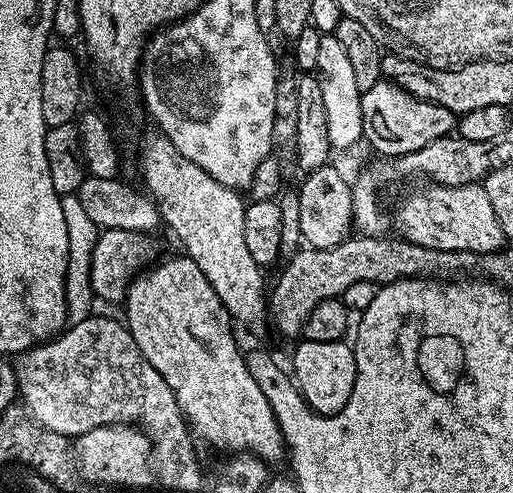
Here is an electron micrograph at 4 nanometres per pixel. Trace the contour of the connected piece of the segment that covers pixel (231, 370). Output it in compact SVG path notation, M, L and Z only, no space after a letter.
M179 253L176 259L156 262L150 269L136 275L127 288L126 307L125 326L131 332L133 341L137 341L137 349L141 349L149 365L153 365L153 369L165 377L169 389L173 389L173 397L177 397L181 413L187 419L188 428L198 438L200 435L215 447L228 447L231 453L256 455L268 465L274 465L279 458L284 458L283 434L273 417L269 401L265 401L265 393L261 393L261 385L249 377L244 352L239 352L235 335L231 332L232 317L225 305L221 305L221 297L213 293L213 285L205 281L205 273L197 269L194 261L186 254Z

